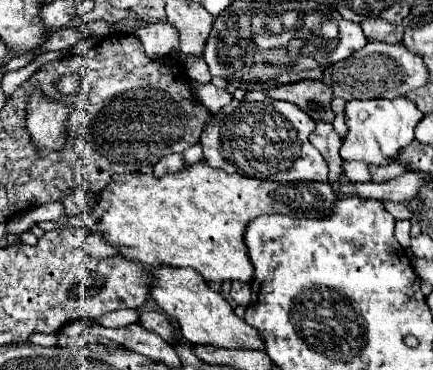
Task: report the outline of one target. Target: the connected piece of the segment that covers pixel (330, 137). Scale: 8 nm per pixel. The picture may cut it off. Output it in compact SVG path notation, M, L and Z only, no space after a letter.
M319 122L317 128L311 132L309 140L323 154L325 162L329 164L329 182L335 184L337 180L341 180L343 178L343 158L339 156L341 138L333 130L333 126Z

